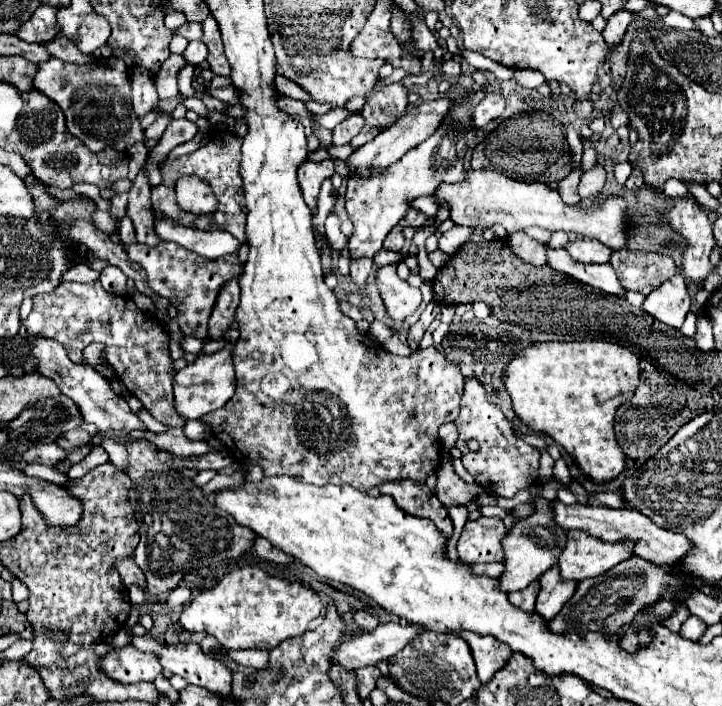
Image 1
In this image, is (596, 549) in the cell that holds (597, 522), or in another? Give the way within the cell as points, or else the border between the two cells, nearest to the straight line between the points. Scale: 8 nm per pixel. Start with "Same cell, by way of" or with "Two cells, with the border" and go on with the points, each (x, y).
Two cells, with the border (567, 531), (573, 529), (582, 530), (586, 534), (609, 543), (632, 541), (634, 543), (633, 555)

